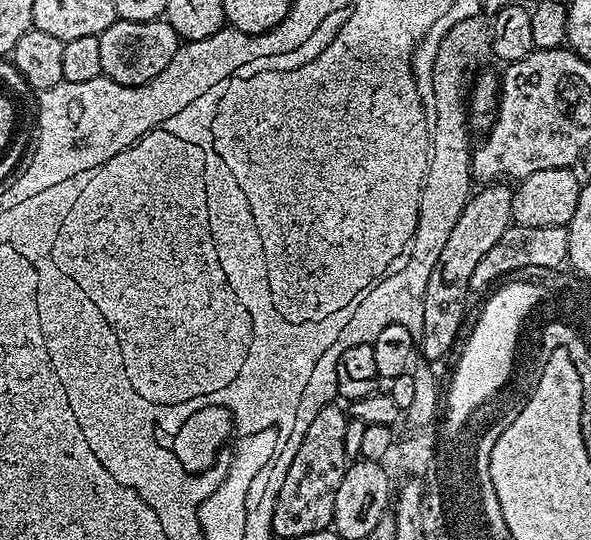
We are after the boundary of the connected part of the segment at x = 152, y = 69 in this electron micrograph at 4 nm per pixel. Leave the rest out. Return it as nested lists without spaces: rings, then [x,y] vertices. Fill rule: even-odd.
[[[116,19],[112,25],[99,34],[101,43],[101,71],[104,77],[113,79],[122,85],[144,85],[165,67],[169,67],[169,59],[177,55],[181,38],[173,31],[171,24],[165,19],[157,21],[120,21]]]

